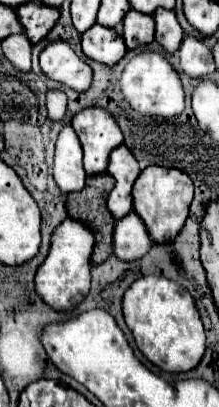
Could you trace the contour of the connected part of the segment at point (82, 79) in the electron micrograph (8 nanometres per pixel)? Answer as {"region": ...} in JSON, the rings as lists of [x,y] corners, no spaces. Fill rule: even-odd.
{"region":[[[53,41],[41,51],[41,69],[49,79],[75,91],[85,91],[93,77],[91,67],[65,41]]]}

